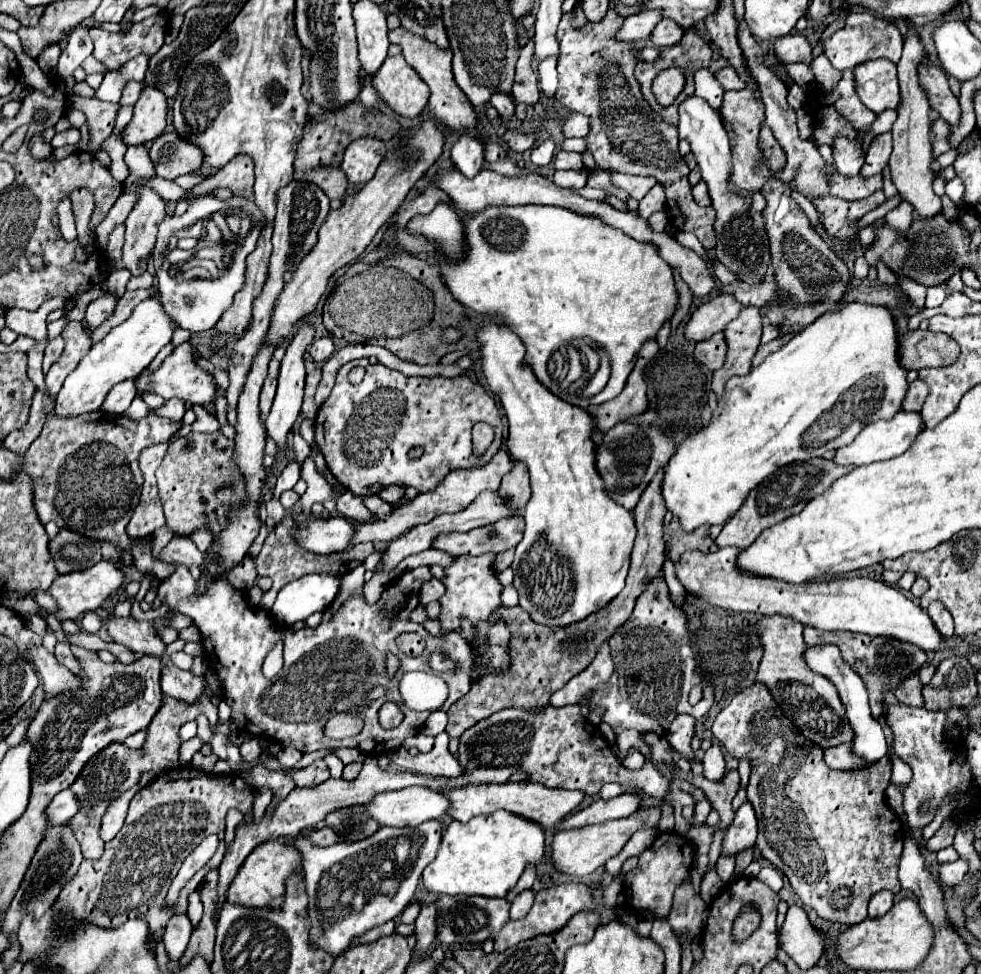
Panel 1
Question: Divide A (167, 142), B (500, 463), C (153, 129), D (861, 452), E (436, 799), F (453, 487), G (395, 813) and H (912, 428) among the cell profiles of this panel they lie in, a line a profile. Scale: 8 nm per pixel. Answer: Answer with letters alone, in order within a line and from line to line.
A
B F
C
D H
E G

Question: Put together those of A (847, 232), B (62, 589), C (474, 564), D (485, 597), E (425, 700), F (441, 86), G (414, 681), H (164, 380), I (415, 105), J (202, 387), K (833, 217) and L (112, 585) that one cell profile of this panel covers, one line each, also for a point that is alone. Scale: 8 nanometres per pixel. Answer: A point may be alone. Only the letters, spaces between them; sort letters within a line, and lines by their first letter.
A K
B L
C D
E G
F
H J
I

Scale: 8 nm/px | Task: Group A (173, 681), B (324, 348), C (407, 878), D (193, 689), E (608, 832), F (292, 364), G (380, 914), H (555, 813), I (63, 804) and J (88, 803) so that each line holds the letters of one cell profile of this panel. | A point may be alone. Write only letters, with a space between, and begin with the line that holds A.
A D
B
C G
E
F
H
I
J

